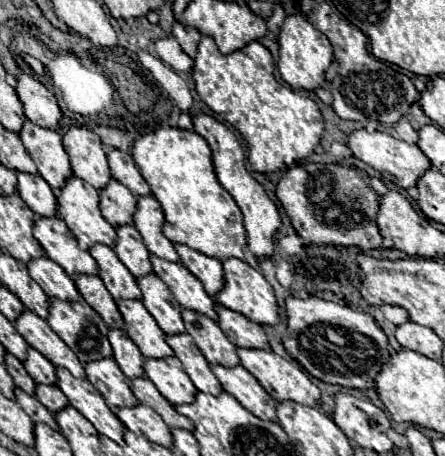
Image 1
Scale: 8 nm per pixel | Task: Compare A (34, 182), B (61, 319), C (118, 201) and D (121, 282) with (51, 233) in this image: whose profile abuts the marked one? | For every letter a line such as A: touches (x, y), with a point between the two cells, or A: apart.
A: touches (46, 216)
B: apart
C: apart
D: touches (94, 259)

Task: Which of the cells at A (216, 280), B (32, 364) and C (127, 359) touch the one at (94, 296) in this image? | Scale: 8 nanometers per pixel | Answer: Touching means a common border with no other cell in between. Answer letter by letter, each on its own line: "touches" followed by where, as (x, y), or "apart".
A: apart
B: apart
C: touches (117, 327)

